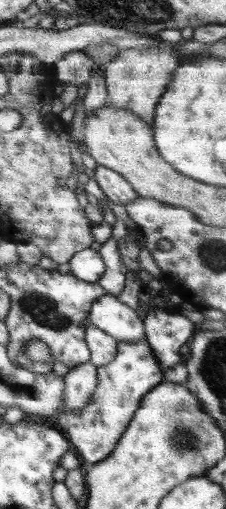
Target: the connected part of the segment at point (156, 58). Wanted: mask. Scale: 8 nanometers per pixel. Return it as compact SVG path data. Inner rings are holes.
M166 41L158 47L142 47L142 49L121 50L112 61L104 66L105 83L108 102L115 108L131 110L141 117L149 126L156 117L156 109L160 104L162 94L168 89L172 80L172 72L178 68L180 55L166 46Z

